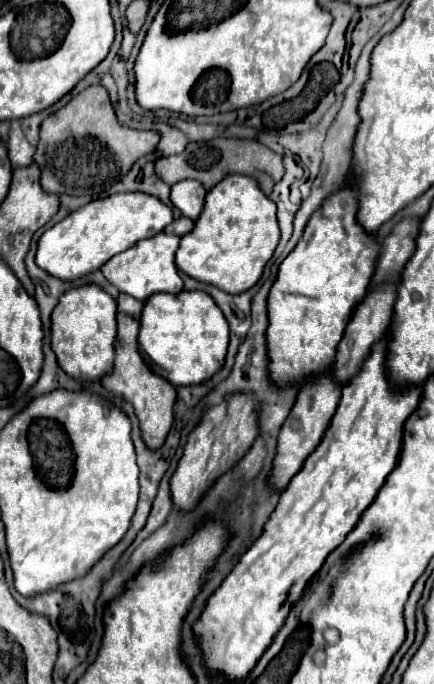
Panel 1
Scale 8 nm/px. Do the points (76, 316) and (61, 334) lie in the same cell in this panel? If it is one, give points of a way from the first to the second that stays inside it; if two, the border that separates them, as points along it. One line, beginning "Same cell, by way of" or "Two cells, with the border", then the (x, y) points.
Same cell, by way of (57, 328)

